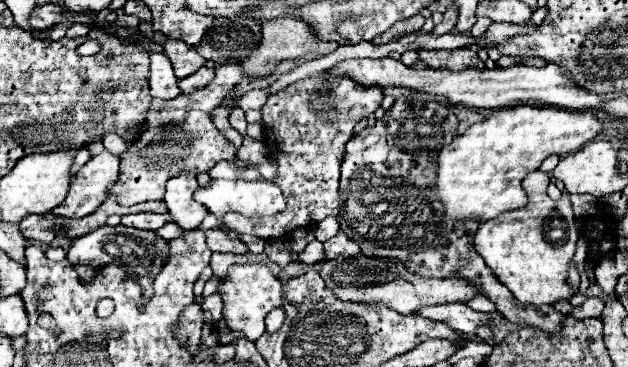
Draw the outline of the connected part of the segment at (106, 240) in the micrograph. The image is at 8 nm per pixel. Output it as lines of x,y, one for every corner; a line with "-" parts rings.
102,226
90,234
74,238
70,244
68,260
72,264
88,264
94,270
104,268
106,264
116,264
128,272
132,280
136,280
142,288
152,286
152,278
162,270
164,262
168,260
168,242
158,238
156,232
126,228
126,226

